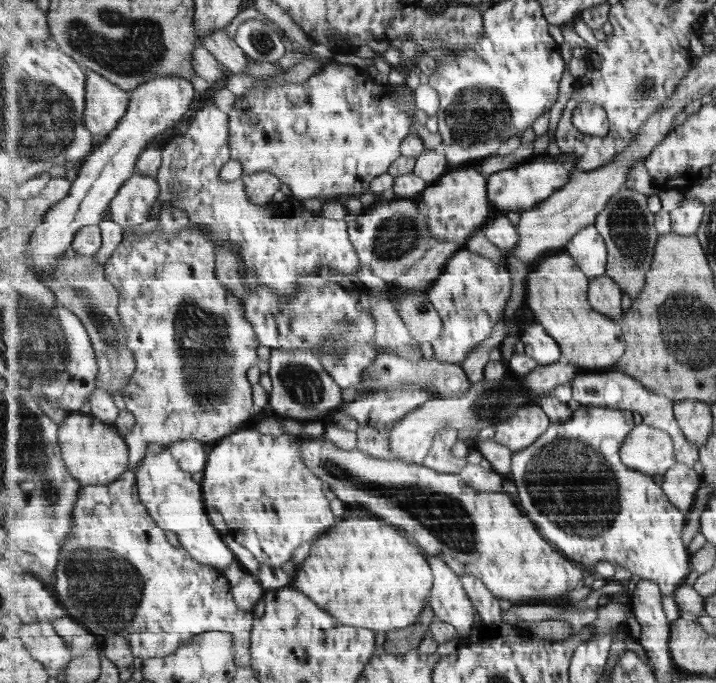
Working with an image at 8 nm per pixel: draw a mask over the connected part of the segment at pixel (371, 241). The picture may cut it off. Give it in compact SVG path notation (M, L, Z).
M419 197L393 198L390 202L382 202L376 208L366 209L360 215L355 215L355 220L348 222L351 242L359 252L359 260L363 265L369 266L370 270L385 280L391 288L394 288L395 279L421 260L437 242L431 234L427 211L429 206Z

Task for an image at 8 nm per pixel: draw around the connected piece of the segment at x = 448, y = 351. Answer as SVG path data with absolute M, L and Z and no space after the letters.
M466 248L457 251L445 265L439 280L427 292L443 318L443 334L431 343L434 358L447 363L463 362L483 340L491 337L505 314L511 290L513 278L505 264L495 264L491 258Z

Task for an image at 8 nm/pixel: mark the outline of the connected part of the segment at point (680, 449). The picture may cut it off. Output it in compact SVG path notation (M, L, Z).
M617 368L600 372L581 371L571 383L574 400L580 403L581 406L607 407L637 412L641 416L641 423L654 428L661 428L664 432L668 432L671 435L671 440L673 440L673 446L675 446L676 463L687 464L693 467L693 464L700 460L700 450L691 444L691 440L685 436L678 424L674 414L676 401L673 398L667 397L665 393L648 389L635 377L626 372L619 371Z

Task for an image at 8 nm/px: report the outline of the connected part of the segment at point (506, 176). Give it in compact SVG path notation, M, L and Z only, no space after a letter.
M546 152L534 156L523 164L501 170L492 174L488 179L487 190L494 213L499 215L509 214L509 212L523 213L538 206L554 195L561 187L567 186L576 173L575 156L562 154L559 156L549 156Z

